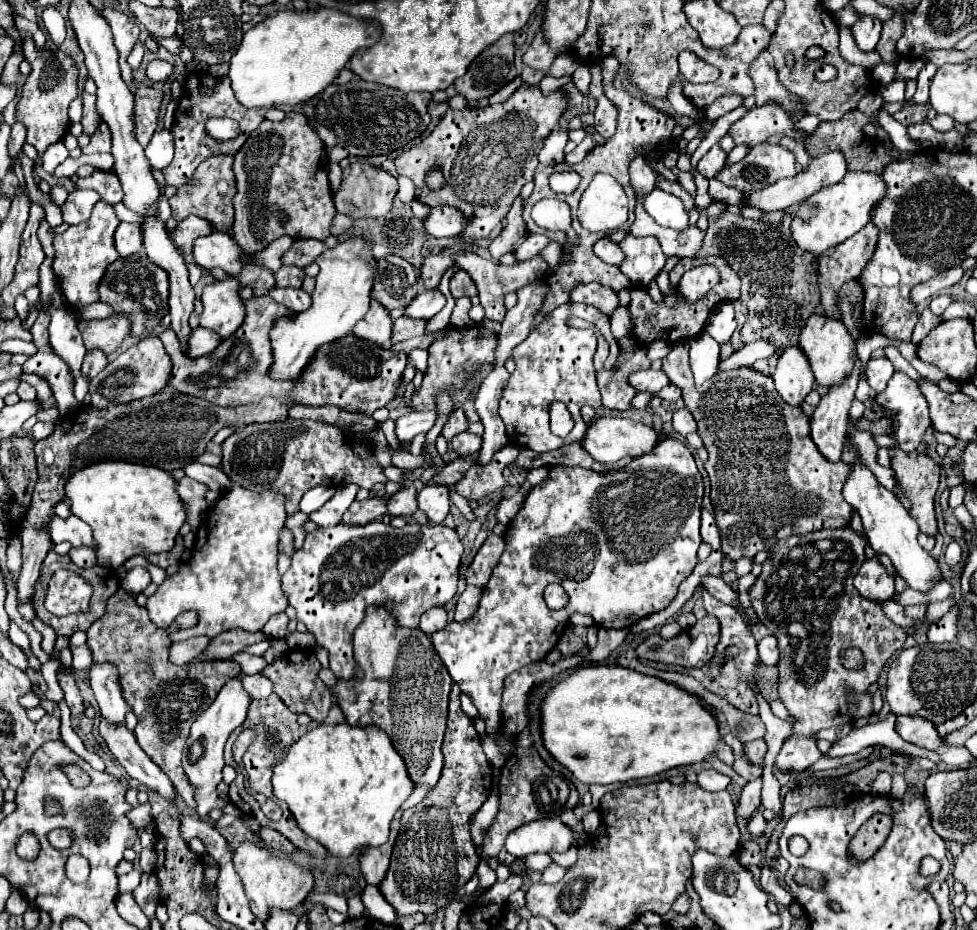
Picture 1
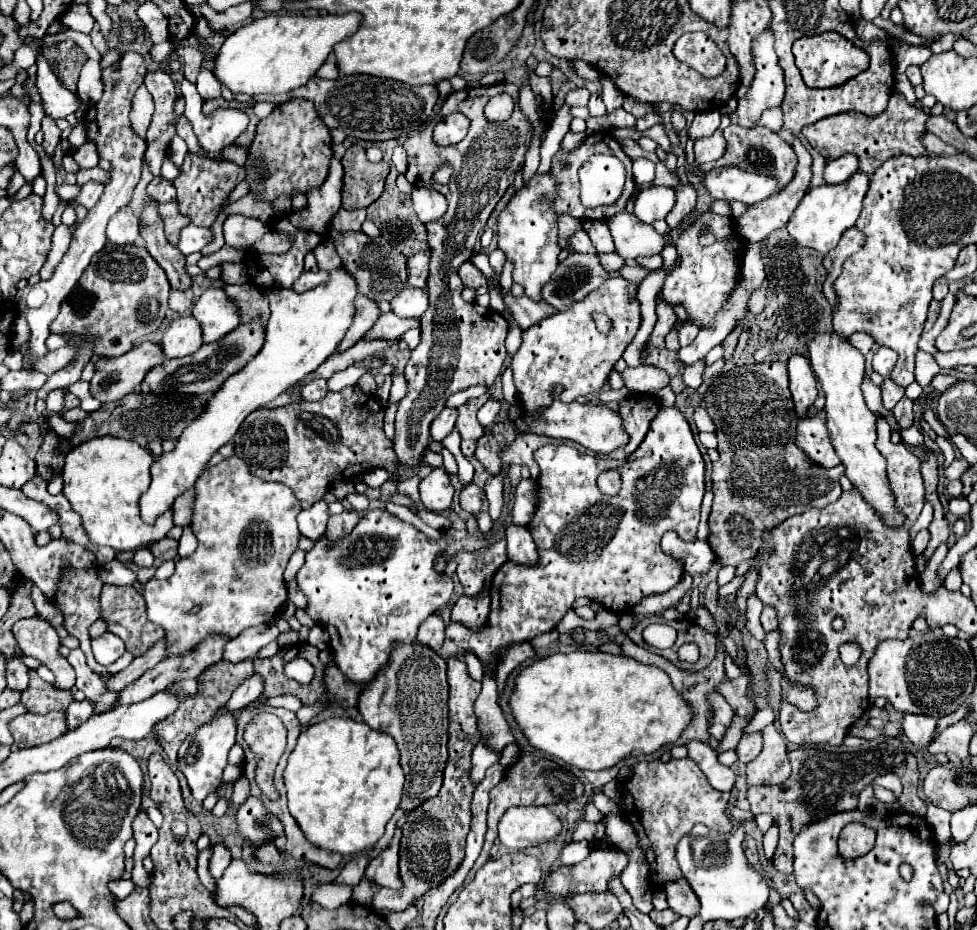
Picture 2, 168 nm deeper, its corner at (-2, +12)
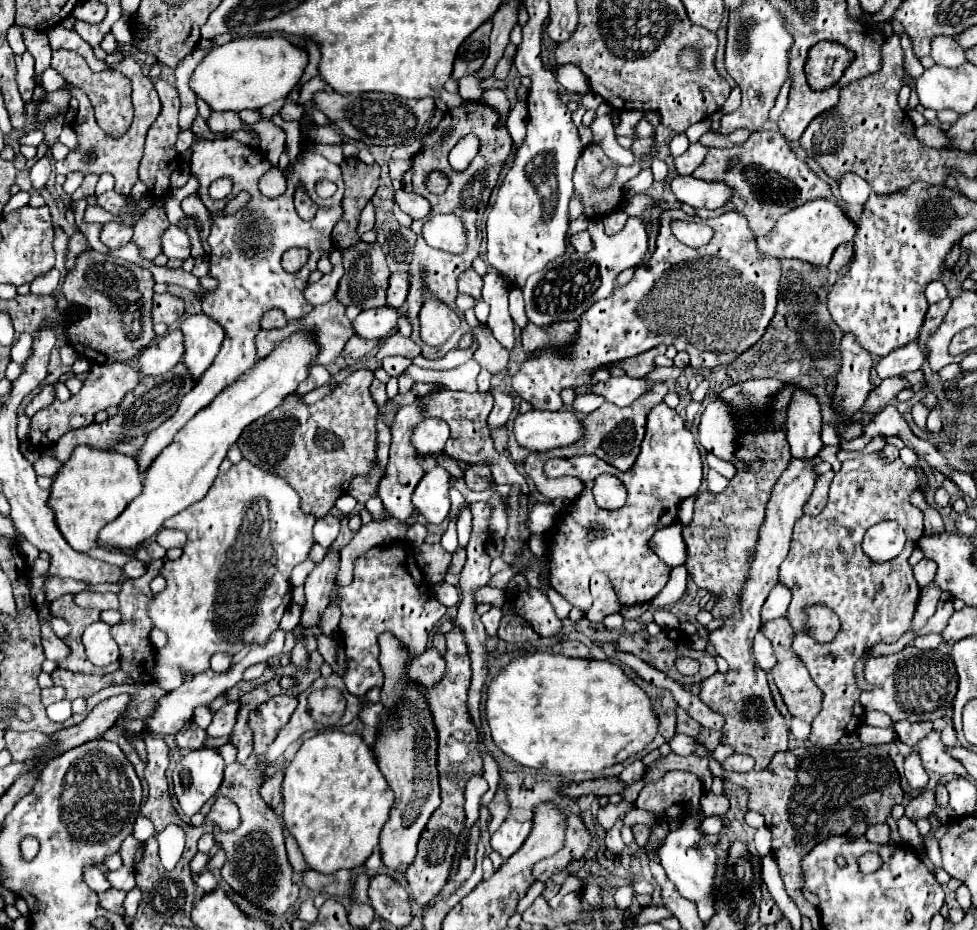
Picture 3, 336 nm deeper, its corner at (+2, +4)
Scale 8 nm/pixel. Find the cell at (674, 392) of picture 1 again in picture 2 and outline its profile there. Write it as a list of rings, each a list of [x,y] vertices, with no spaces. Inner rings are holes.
[[[704,359],[688,365],[688,367],[684,369],[684,373],[682,373],[684,383],[686,383],[688,387],[692,387],[692,389],[698,389],[698,387],[702,385],[702,373],[704,373],[704,369],[706,369],[706,361],[704,361]]]

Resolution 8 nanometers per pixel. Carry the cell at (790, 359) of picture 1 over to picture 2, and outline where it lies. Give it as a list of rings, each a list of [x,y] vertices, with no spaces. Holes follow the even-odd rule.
[[[794,353],[788,359],[788,379],[794,399],[794,409],[798,417],[806,417],[806,409],[814,403],[818,395],[818,381],[816,375],[812,373],[812,367],[808,365],[808,357]]]

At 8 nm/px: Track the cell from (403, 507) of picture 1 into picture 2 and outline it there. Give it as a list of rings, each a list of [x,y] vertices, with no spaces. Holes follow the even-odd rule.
[[[346,387],[340,393],[328,393],[316,403],[298,401],[278,409],[256,409],[250,413],[240,429],[234,435],[234,455],[238,455],[248,467],[250,473],[264,481],[280,481],[288,485],[302,509],[308,509],[314,501],[320,501],[336,481],[352,481],[354,475],[364,473],[372,467],[386,469],[390,479],[398,481],[398,457],[392,449],[392,441],[386,439],[382,431],[384,407],[358,387]]]

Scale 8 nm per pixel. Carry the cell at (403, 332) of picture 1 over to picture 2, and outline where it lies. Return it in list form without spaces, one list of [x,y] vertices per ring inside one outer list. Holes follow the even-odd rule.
[[[388,311],[376,321],[376,325],[368,331],[366,337],[398,339],[398,337],[402,337],[402,333],[406,333],[408,329],[414,329],[414,327],[420,327],[420,319],[404,319],[392,311]]]

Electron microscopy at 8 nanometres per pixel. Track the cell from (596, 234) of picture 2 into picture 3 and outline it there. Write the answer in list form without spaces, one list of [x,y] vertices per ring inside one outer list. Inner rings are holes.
[[[582,231],[582,233],[574,233],[570,237],[570,247],[574,251],[580,251],[580,253],[586,253],[588,249],[592,249],[592,239],[590,239],[590,233],[588,231]]]

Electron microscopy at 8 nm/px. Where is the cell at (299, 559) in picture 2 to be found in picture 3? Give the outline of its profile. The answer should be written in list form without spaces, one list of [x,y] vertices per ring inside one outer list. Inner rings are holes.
[[[308,559],[308,561],[300,563],[300,565],[296,565],[294,571],[292,571],[292,583],[294,583],[294,585],[304,585],[306,577],[312,573],[314,567],[316,567],[316,563],[314,563],[312,559]]]

